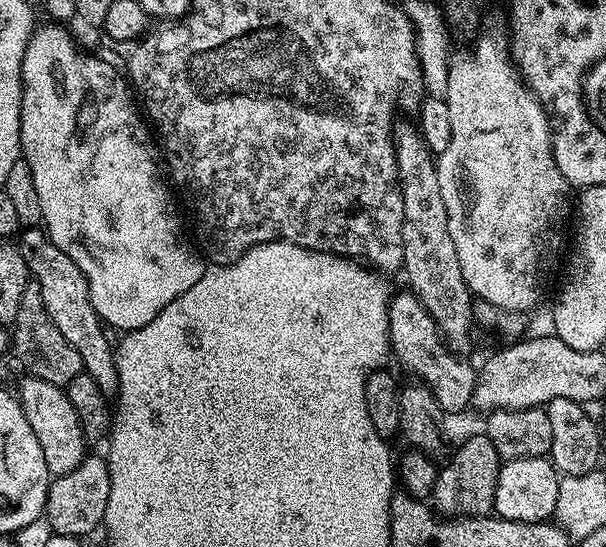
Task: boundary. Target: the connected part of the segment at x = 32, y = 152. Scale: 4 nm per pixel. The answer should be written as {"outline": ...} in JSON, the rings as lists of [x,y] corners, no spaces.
{"outline":[[[55,21],[46,23],[45,27],[37,26],[33,30],[32,36],[29,37],[20,70],[20,149],[22,157],[30,165],[30,173],[34,173],[34,186],[38,189],[38,201],[42,205],[42,223],[54,241],[54,245],[58,245],[58,249],[62,249],[62,253],[66,253],[66,257],[70,257],[70,261],[74,261],[74,265],[78,265],[78,269],[82,269],[82,273],[88,279],[90,301],[101,320],[109,328],[117,327],[120,333],[142,329],[142,325],[154,321],[154,317],[158,317],[158,313],[162,313],[162,309],[166,309],[166,305],[170,305],[170,301],[182,297],[182,293],[186,293],[186,289],[198,285],[198,281],[206,270],[206,263],[201,252],[194,249],[191,242],[188,244],[186,240],[180,239],[180,215],[176,212],[177,200],[174,198],[169,184],[167,182],[164,184],[160,180],[162,159],[158,154],[157,144],[154,142],[153,132],[130,90],[129,84],[125,82],[122,75],[122,80],[120,80],[119,73],[110,64],[103,63],[102,60],[95,59],[94,56],[80,51],[79,45],[72,40],[71,33],[67,31],[67,26]]]}

